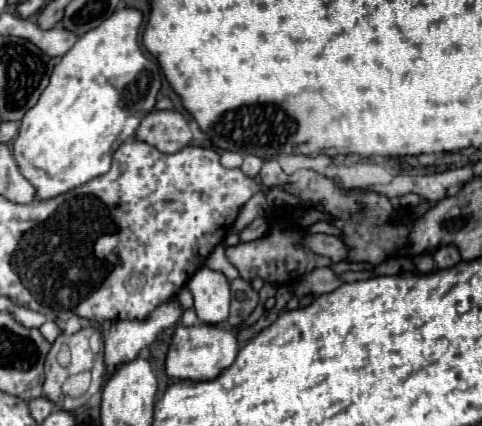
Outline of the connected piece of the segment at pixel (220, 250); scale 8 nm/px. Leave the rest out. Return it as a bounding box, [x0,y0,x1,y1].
[205,241,239,281]

